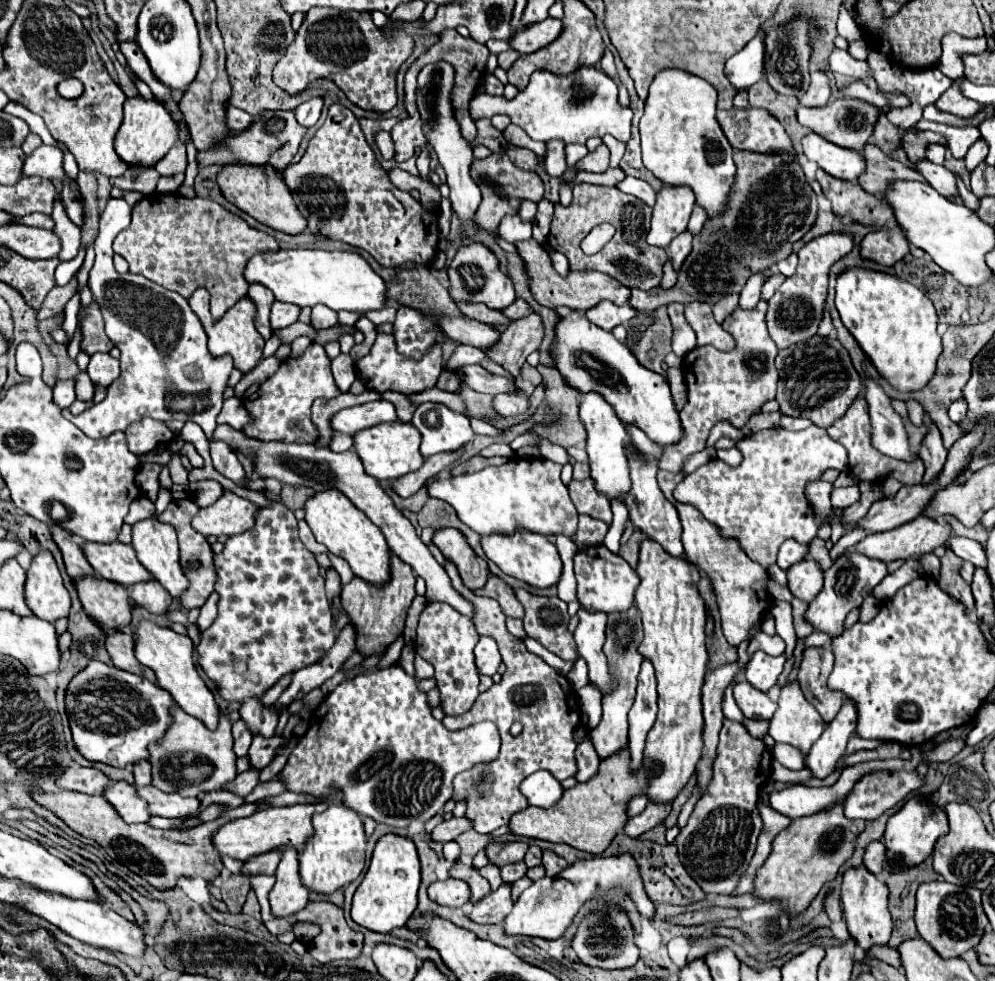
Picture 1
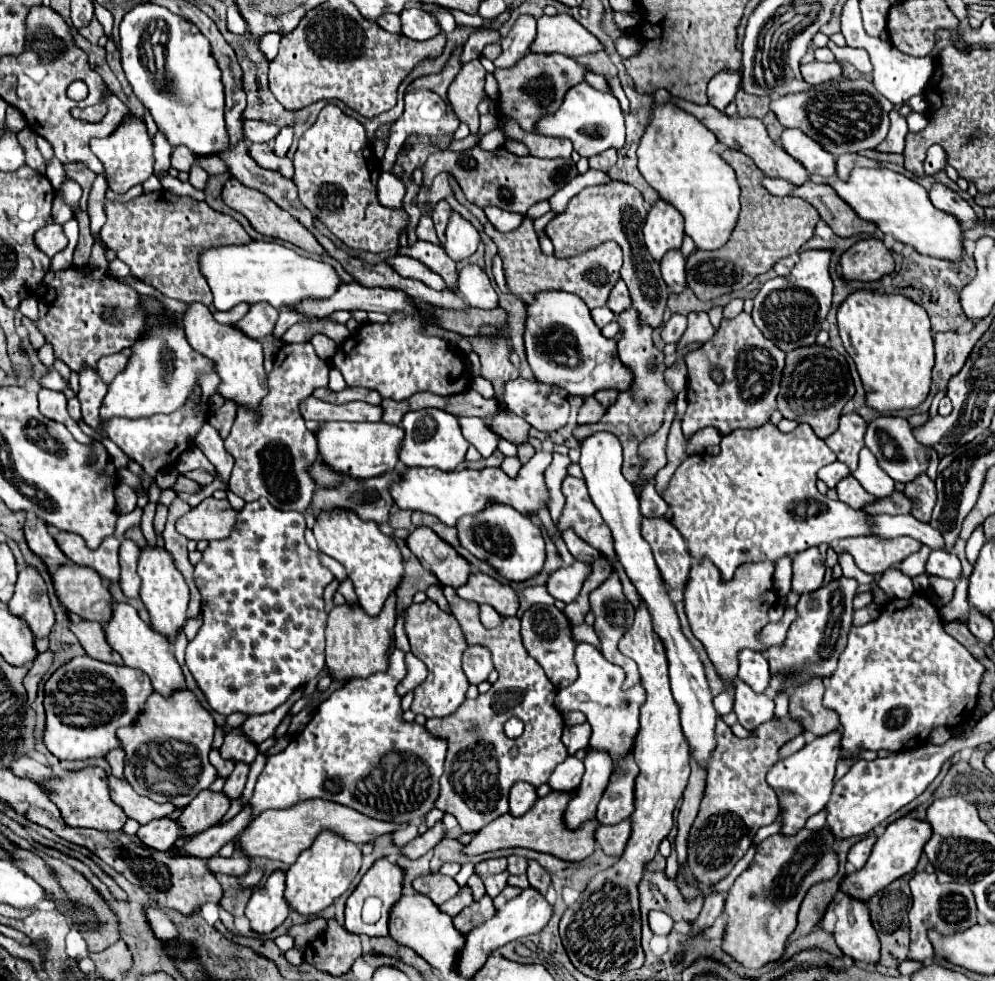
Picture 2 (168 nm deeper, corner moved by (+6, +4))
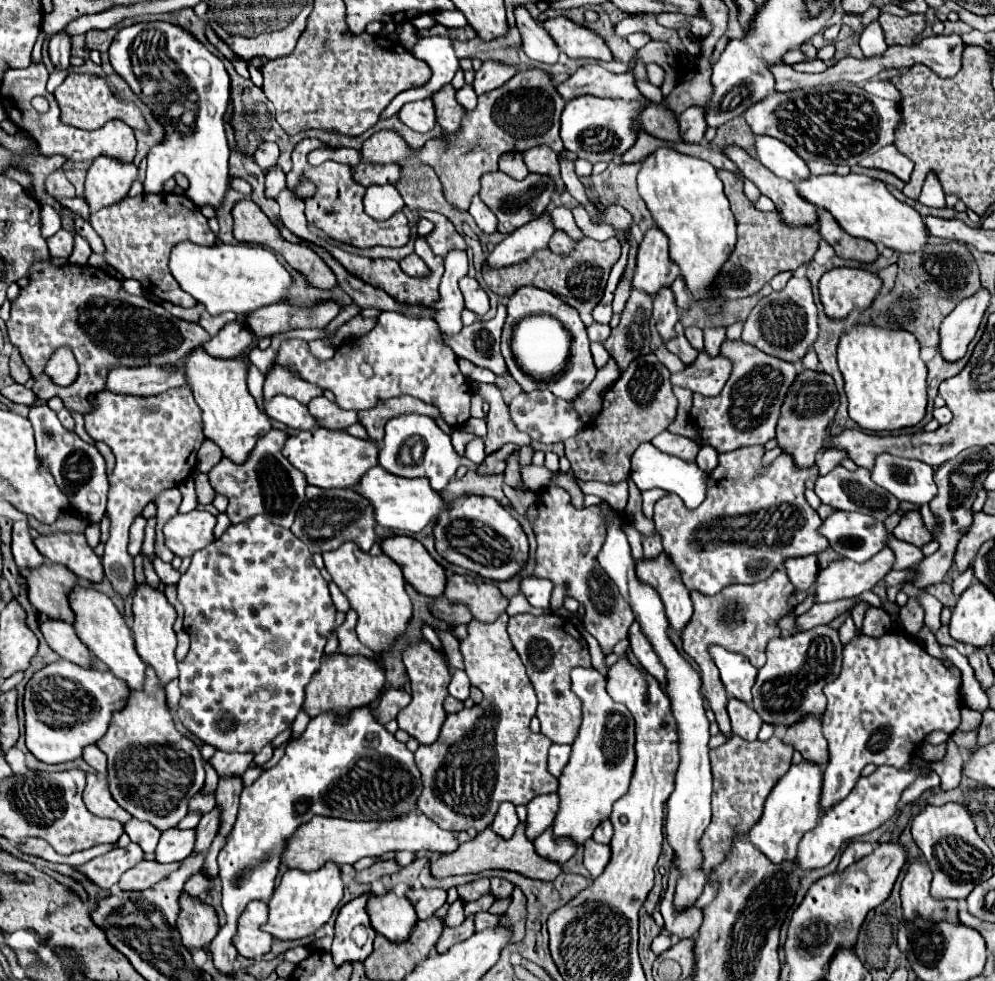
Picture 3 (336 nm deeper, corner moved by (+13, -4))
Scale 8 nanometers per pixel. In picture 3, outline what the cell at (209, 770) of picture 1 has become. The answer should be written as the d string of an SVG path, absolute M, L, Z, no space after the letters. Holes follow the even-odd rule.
M147 669L147 681L143 691L131 691L131 697L127 699L127 707L115 713L109 731L105 737L97 741L97 747L107 755L107 769L109 769L109 787L115 801L127 809L135 819L149 821L153 825L161 825L165 829L177 825L189 811L189 799L203 787L205 783L205 769L203 769L203 757L199 753L199 747L189 739L183 737L173 723L171 711L167 707L165 689L155 675L153 669Z

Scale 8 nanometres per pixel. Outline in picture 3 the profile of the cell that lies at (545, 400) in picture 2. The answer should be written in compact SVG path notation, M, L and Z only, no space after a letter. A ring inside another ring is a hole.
M531 391L531 393L519 393L511 403L509 403L509 413L511 421L515 427L523 433L527 433L531 439L541 441L541 443L557 443L565 441L567 437L575 435L583 425L579 415L575 413L571 401L563 401L555 397L551 391Z

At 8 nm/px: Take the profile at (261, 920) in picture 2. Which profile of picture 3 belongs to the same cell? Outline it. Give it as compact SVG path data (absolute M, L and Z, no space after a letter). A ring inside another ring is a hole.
M251 901L239 917L239 927L235 935L235 949L243 957L257 959L271 949L271 935L261 927L267 923L267 901Z

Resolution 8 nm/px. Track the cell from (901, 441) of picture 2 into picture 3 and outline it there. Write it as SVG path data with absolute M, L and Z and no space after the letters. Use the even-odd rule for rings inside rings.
M879 453L875 457L871 479L899 501L909 501L915 505L929 503L937 493L933 469L927 463L895 457L891 453Z

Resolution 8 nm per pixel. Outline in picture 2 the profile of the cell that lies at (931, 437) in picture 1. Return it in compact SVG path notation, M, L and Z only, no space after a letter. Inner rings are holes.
M920 475L916 481L908 483L904 487L904 495L912 501L912 511L918 521L930 521L934 503L936 503L936 487L934 481L928 479L928 475Z

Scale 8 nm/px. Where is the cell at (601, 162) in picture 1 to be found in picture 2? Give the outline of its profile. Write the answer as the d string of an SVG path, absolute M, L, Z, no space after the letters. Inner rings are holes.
M478 145L466 151L438 151L424 163L424 185L428 185L438 173L450 173L456 177L466 199L478 207L496 205L510 213L526 215L528 207L538 201L550 199L558 189L576 177L576 163L572 159L538 159L518 157L504 147L496 151L484 151Z

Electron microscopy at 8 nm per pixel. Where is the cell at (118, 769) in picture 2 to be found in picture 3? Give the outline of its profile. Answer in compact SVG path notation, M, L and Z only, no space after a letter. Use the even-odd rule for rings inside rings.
M87 745L87 749L83 749L83 759L97 771L99 777L107 779L107 755L97 745Z

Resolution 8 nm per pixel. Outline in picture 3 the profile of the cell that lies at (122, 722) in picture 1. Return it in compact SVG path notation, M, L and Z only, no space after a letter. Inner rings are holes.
M57 661L35 673L25 687L25 735L27 749L43 763L67 763L83 755L83 749L97 743L113 715L125 707L129 685L115 677L109 669L83 669L71 661Z

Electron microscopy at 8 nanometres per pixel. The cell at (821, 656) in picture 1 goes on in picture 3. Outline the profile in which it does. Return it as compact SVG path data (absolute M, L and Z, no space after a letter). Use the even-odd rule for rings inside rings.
M803 715L797 723L787 727L783 741L801 751L803 759L813 763L827 763L827 739L821 733L817 715Z

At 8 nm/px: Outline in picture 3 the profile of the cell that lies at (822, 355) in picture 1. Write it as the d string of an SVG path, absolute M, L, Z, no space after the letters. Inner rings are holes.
M801 369L797 373L781 405L781 415L777 421L777 443L779 447L783 447L783 451L795 457L795 463L799 463L799 467L809 467L815 463L815 455L825 445L829 425L833 423L837 407L839 407L839 393L829 373L823 371L819 373L813 369Z

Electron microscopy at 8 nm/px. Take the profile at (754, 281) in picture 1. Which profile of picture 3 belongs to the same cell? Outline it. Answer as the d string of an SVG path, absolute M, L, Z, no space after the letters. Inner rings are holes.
M711 327L705 329L705 353L709 355L719 355L719 345L725 339L725 327Z

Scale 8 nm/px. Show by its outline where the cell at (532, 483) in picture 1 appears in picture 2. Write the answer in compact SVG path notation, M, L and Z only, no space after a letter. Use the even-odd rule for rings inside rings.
M550 451L536 453L526 465L522 465L516 479L510 479L502 469L462 469L462 471L440 471L434 467L414 467L400 473L400 479L390 487L390 495L400 509L422 511L428 515L438 517L446 525L456 525L462 515L476 515L486 507L488 499L498 503L506 503L516 511L530 515L536 513L540 507L546 507L548 489L544 483L544 471L552 461Z

